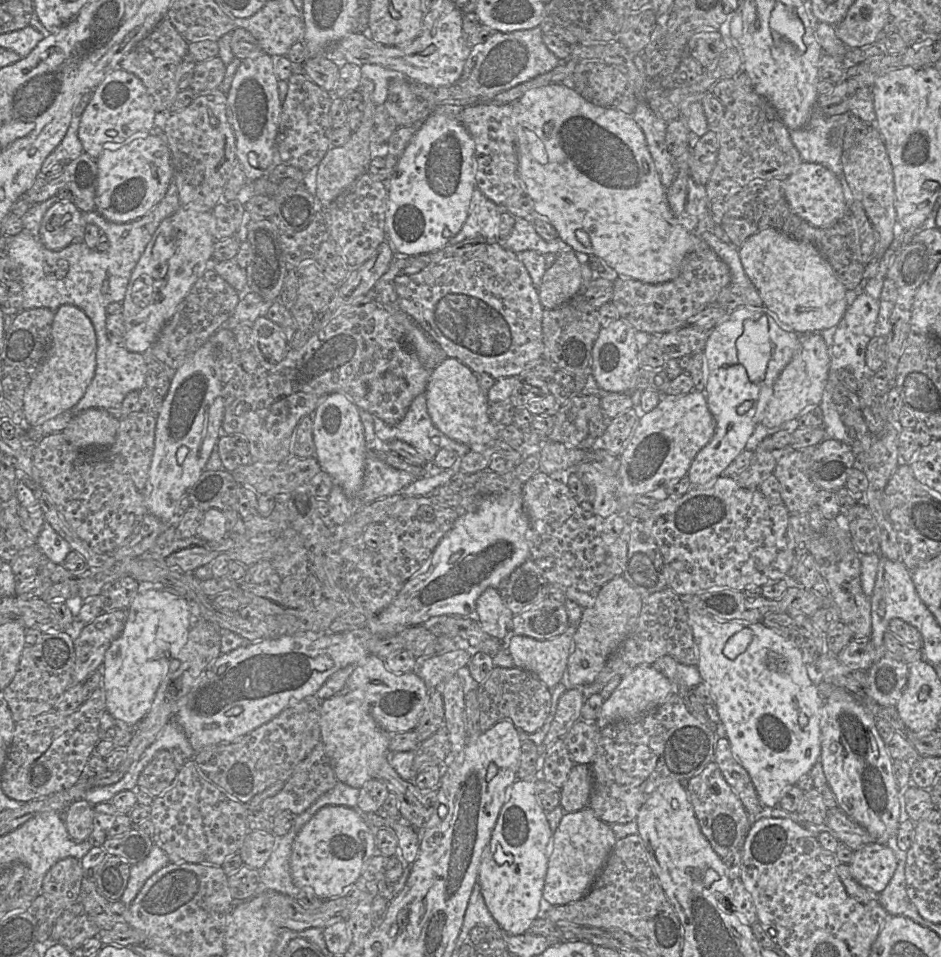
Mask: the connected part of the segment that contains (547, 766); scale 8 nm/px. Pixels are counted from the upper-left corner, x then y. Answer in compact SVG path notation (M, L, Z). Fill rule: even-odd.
M562 737L547 750L540 778L562 788L574 764L576 763L572 761L565 739Z

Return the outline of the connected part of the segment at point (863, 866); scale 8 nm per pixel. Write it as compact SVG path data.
M873 842L853 852L849 867L861 886L880 894L889 884L897 865L896 851L891 845Z

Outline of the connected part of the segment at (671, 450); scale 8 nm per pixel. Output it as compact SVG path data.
M693 390L684 395L662 395L658 405L650 412L640 412L637 427L625 450L619 456L617 473L604 468L596 461L583 461L576 474L589 490L589 501L596 515L607 517L620 512L620 498L644 495L667 482L686 476L698 452L712 439L716 431L715 420L708 408L705 392Z

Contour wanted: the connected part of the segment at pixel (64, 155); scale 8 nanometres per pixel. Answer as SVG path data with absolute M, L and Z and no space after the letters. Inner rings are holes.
M72 116L68 130L57 147L45 158L40 168L40 175L46 175L57 163L67 163L84 153L78 136L80 118Z

